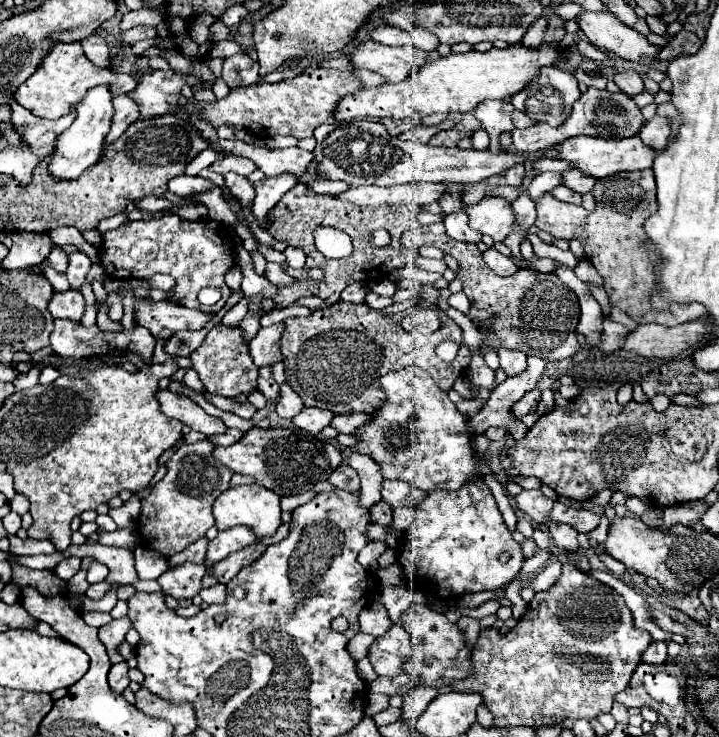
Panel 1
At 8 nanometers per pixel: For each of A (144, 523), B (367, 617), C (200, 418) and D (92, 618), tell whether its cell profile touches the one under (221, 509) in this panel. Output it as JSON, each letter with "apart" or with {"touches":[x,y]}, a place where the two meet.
{"A":{"touches":[213,503]},"B":"apart","C":"apart","D":"apart"}

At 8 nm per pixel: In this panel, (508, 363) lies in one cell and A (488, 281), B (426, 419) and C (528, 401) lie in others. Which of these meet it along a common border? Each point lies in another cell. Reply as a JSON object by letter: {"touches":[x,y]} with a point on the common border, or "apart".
{"A":{"touches":[513,349]},"B":"apart","C":"apart"}

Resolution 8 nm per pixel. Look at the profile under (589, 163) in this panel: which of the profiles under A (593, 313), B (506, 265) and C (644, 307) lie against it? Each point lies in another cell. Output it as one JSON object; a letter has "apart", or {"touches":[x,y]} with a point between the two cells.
{"A":"apart","B":"apart","C":{"touches":[624,170]}}

